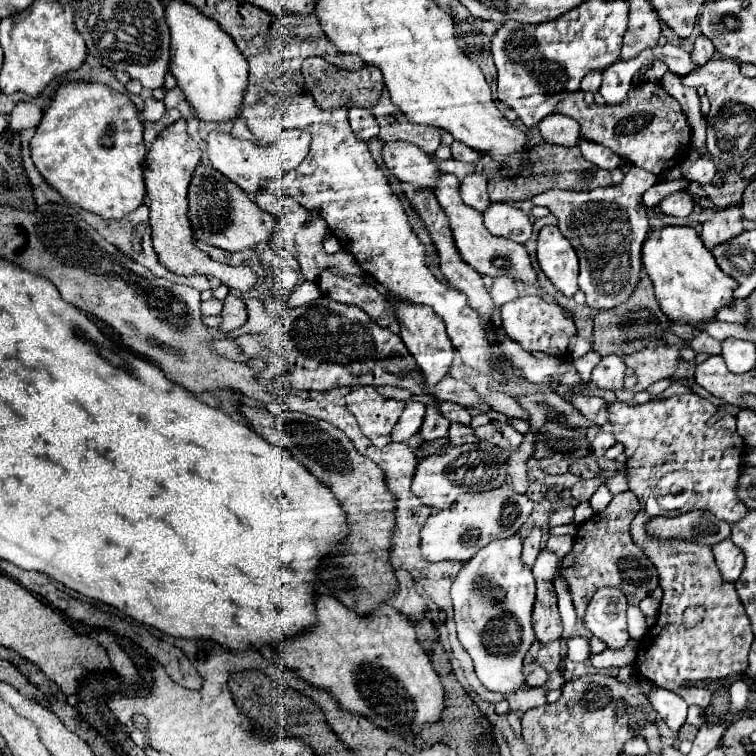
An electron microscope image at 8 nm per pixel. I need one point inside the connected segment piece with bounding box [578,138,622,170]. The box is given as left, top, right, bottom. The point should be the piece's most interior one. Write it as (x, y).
(592, 151)

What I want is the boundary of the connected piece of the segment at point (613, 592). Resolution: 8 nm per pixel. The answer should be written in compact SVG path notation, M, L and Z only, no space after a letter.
M616 588L598 590L588 604L584 626L604 640L608 648L620 650L630 642L630 634L626 630L626 598Z

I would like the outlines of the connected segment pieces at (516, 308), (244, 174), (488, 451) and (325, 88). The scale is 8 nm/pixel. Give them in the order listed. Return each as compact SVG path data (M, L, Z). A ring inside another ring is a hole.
M522 296L502 306L502 328L504 332L516 340L522 342L524 350L528 352L546 352L552 356L562 356L568 350L570 336L576 334L576 326L572 320L568 320L562 312L562 308L554 302L546 302L540 296Z
M286 130L288 134L282 134L274 144L262 148L250 140L242 140L232 136L230 132L208 132L206 136L206 152L210 164L222 172L226 178L230 178L234 184L238 184L248 194L254 194L256 190L264 188L266 178L276 178L286 174L288 170L296 168L310 148L310 134L300 130Z
M478 442L476 446L448 446L440 454L432 454L422 458L416 464L416 472L412 478L412 492L422 500L422 504L432 506L436 510L448 508L456 502L458 494L464 492L486 492L498 488L506 482L506 466L502 466L502 454L490 444Z
M312 56L312 58L306 58L304 64L302 64L302 74L306 78L306 86L310 90L310 94L314 96L316 104L320 108L338 108L338 106L346 106L346 108L352 108L354 104L356 106L364 106L364 108L374 108L378 104L378 96L384 88L384 80L382 80L382 74L380 70L372 70L368 72L368 68L360 68L360 70L342 70L330 62L326 62L324 58L318 58L318 56Z

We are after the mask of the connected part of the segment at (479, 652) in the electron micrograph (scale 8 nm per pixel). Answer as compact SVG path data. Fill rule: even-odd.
M520 532L516 536L510 536L506 540L494 540L490 546L484 546L470 558L460 574L454 578L452 588L450 588L450 598L454 606L454 620L458 628L458 640L462 642L464 650L470 654L474 660L474 670L478 680L490 690L498 692L504 696L522 692L526 686L524 678L524 656L530 650L530 646L536 640L534 634L534 624L532 624L532 606L534 606L534 576L528 568L522 566L520 562L520 552L522 552L522 536Z

